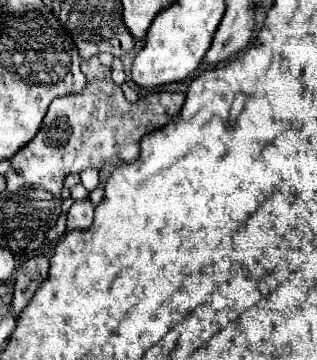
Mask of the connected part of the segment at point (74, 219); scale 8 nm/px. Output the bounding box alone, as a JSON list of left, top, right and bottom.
[67,198,93,230]

